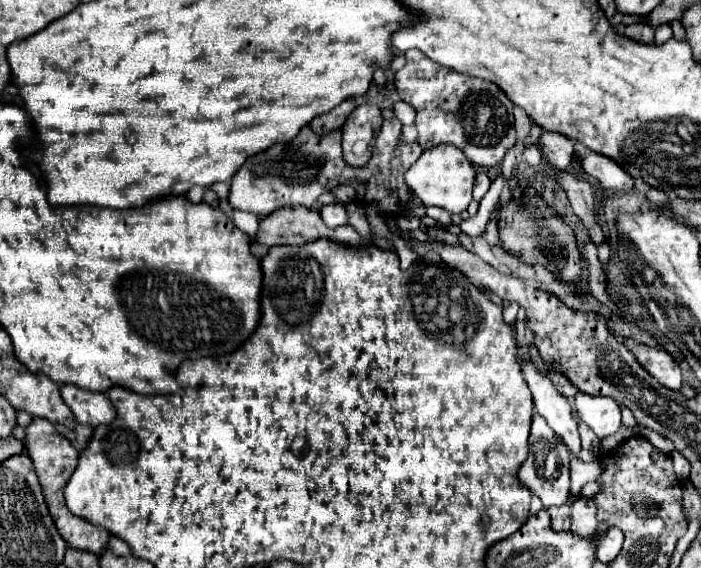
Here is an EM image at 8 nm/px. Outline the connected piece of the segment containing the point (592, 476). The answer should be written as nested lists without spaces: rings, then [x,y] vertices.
[[[570,455],[570,473],[572,473],[572,495],[580,495],[580,487],[588,481],[596,481],[600,475],[598,461],[582,461],[576,455]]]

